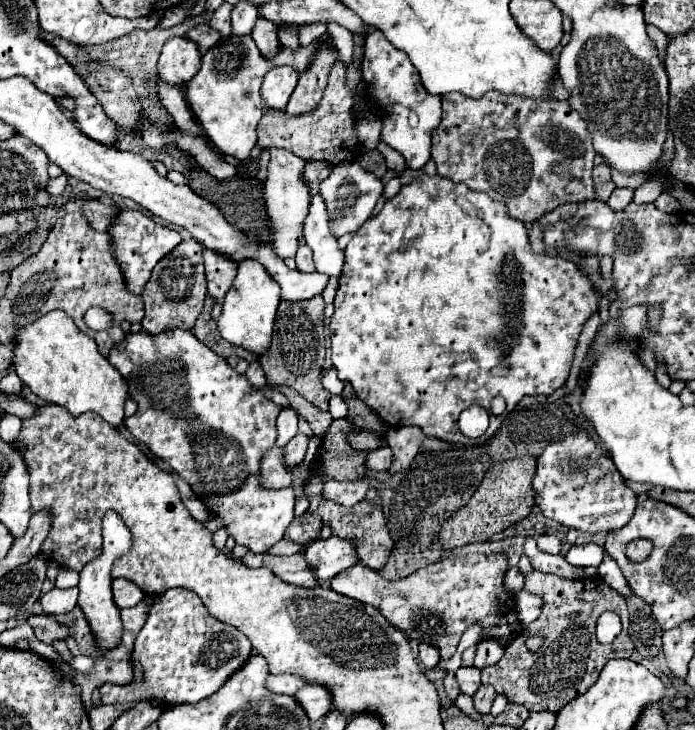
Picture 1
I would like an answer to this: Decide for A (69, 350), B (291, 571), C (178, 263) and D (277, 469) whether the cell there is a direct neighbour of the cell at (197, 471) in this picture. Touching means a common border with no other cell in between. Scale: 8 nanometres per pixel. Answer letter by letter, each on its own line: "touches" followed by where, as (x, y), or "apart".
A: touches (120, 374)
B: touches (258, 553)
C: touches (167, 330)
D: touches (258, 474)

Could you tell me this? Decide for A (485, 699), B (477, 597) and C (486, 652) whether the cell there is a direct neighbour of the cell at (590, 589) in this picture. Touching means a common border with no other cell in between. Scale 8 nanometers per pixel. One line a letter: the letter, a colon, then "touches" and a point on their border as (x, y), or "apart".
A: touches (491, 686)
B: touches (516, 637)
C: touches (497, 662)

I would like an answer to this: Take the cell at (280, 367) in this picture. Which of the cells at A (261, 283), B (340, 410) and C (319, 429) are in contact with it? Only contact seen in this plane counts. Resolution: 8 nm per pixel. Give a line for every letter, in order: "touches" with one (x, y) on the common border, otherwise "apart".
A: touches (272, 331)
B: touches (328, 402)
C: touches (301, 396)

